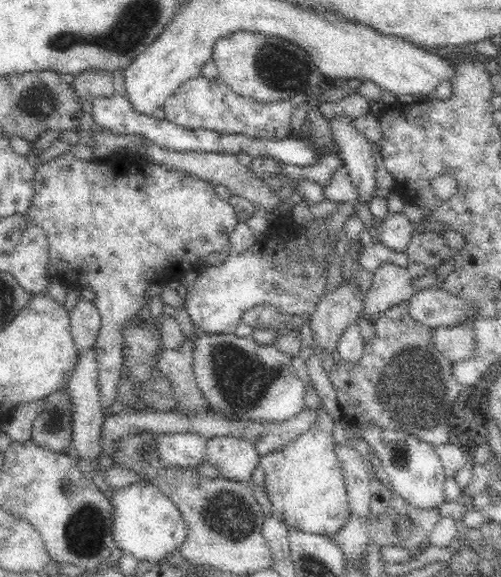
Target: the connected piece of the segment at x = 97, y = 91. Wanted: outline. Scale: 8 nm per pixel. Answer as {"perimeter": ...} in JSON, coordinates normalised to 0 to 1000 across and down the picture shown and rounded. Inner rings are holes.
{"perimeter":[[[168,125],[150,132],[146,147],[158,170],[184,180],[188,173],[232,166],[224,139],[224,128],[218,125]]]}

